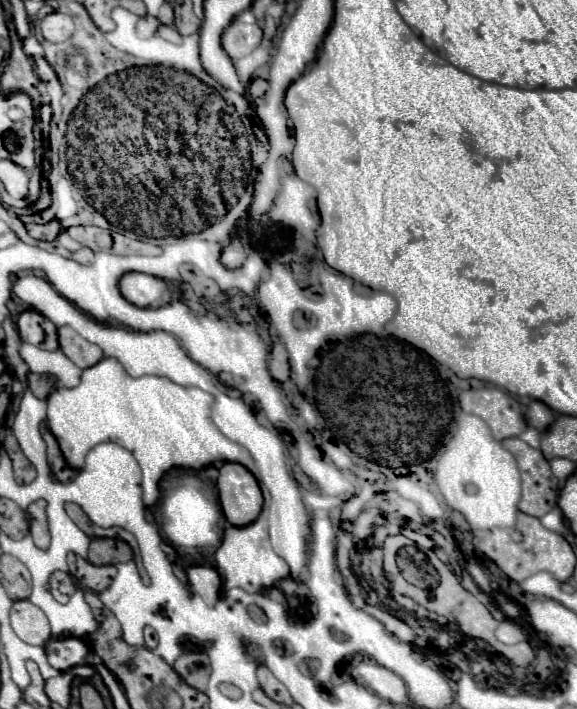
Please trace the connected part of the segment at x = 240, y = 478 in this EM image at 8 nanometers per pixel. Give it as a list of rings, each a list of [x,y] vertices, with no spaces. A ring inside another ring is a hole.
[[[222,463],[218,491],[220,505],[230,525],[248,525],[262,511],[262,491],[258,481],[240,463]]]

